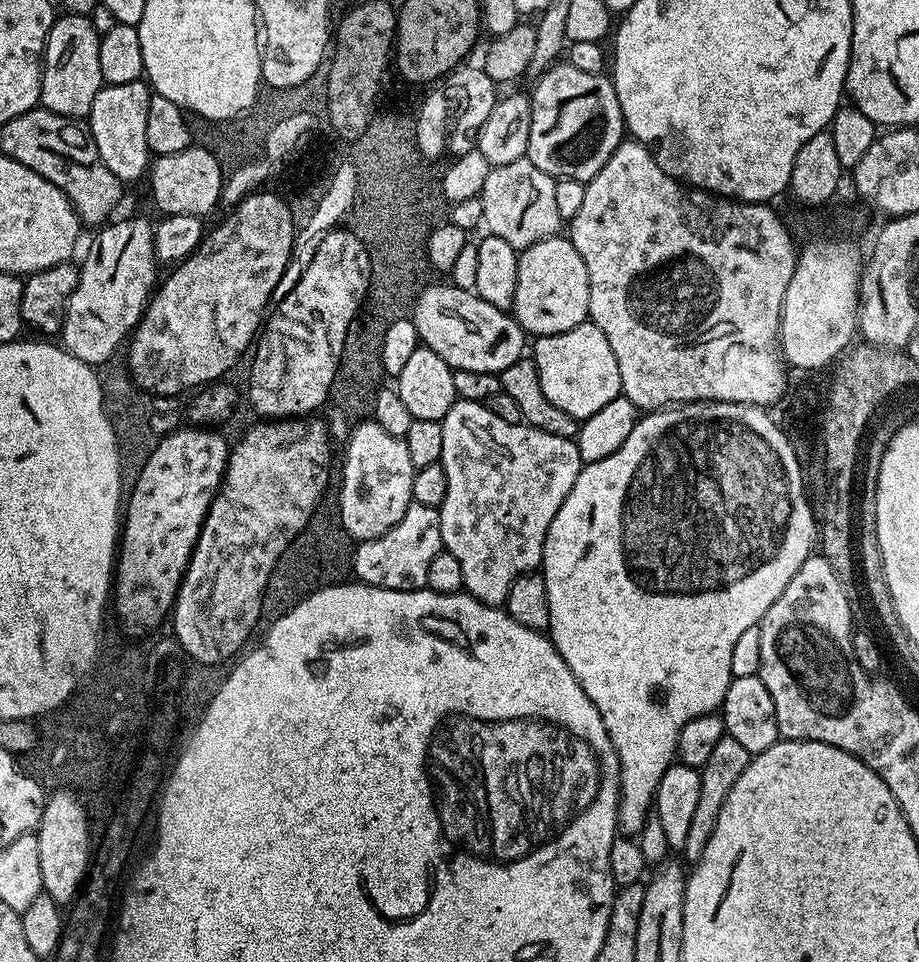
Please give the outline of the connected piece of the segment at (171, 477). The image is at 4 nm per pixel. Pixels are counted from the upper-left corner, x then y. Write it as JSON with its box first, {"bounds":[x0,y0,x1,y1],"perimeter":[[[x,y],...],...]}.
{"bounds":[120,426,229,634],"perimeter":[[[186,426],[183,433],[173,436],[156,452],[156,456],[152,457],[151,464],[148,464],[148,468],[144,471],[143,479],[139,479],[131,485],[132,497],[129,500],[127,497],[126,511],[122,516],[122,519],[128,524],[128,540],[124,540],[124,560],[120,560],[120,616],[124,616],[124,620],[128,620],[128,628],[140,628],[146,634],[155,633],[157,631],[156,620],[160,620],[160,616],[164,616],[164,608],[168,608],[168,600],[172,600],[172,592],[176,589],[176,580],[180,580],[180,568],[184,568],[184,560],[188,560],[188,548],[192,547],[196,532],[202,530],[204,520],[208,516],[208,507],[220,490],[220,484],[224,480],[224,471],[228,465],[229,441],[224,441],[216,432],[219,431],[209,430],[204,426]]]}

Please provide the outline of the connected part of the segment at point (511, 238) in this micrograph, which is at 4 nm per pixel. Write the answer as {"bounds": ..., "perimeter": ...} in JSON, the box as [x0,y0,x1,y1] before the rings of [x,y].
{"bounds":[480,159,562,250],"perimeter":[[[528,159],[518,162],[506,162],[506,166],[489,167],[486,174],[486,186],[480,191],[483,227],[491,235],[510,242],[517,250],[529,248],[542,238],[550,238],[561,231],[562,221],[558,214],[558,205],[554,199],[554,186],[557,177],[546,174],[534,166]]]}

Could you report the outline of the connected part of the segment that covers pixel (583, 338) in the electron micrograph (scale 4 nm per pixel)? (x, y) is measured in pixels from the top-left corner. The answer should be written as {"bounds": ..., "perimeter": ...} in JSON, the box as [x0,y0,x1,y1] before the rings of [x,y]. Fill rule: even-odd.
{"bounds":[530,322,622,422],"perimeter":[[[585,322],[562,334],[535,337],[530,348],[530,359],[536,363],[538,382],[542,382],[542,394],[552,405],[558,406],[578,422],[590,418],[602,407],[609,405],[620,395],[622,378],[618,374],[618,362],[614,350],[606,342],[606,334],[598,326]]]}

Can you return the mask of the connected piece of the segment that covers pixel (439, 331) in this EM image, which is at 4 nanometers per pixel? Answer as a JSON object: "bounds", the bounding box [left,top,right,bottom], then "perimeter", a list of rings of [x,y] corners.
{"bounds":[410,282,526,373],"perimeter":[[[451,282],[429,283],[410,313],[423,347],[434,350],[454,370],[500,373],[525,355],[526,333],[511,311],[486,302],[475,291],[456,288]]]}

